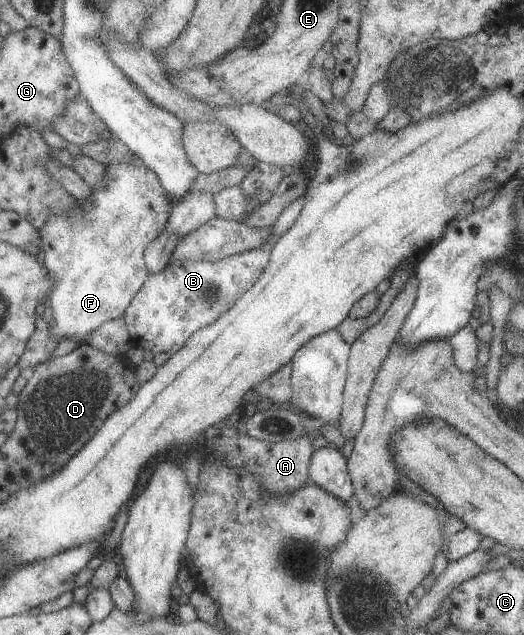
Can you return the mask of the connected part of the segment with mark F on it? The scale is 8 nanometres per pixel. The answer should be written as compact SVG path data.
M132 156L132 162L109 164L99 185L91 189L87 197L76 201L77 207L50 213L45 225L39 228L43 265L53 282L47 294L54 318L49 335L56 340L61 336L83 339L102 323L121 317L149 275L143 261L144 249L164 230L173 205L156 174L147 169L138 157Z

